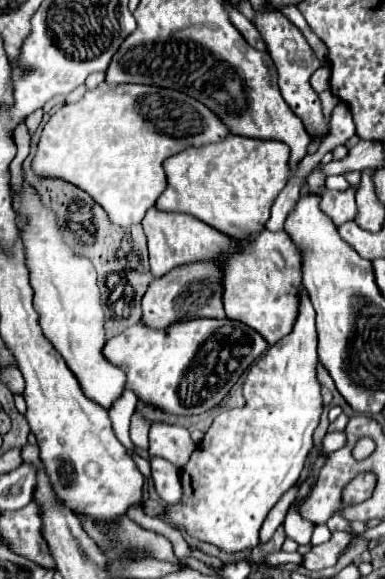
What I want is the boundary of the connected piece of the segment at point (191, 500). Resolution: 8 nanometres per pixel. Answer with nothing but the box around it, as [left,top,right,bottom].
[163,286,323,554]

